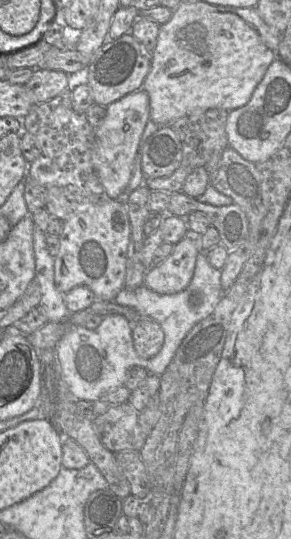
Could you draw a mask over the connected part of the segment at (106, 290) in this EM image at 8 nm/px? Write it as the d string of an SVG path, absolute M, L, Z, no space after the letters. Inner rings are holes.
M117 199L89 207L89 209L85 209L65 220L62 233L59 236L59 252L54 261L54 281L57 289L65 294L76 286L84 285L99 300L113 301L125 286L130 235L131 227L126 202Z

